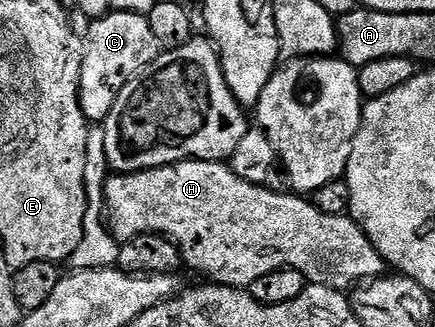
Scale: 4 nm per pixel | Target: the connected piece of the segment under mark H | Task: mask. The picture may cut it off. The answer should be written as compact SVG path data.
M187 159L181 163L171 163L165 167L155 167L145 171L135 171L129 175L112 173L107 176L108 180L104 183L102 194L104 196L104 209L106 212L106 222L112 231L112 235L121 241L127 241L139 235L163 235L164 238L172 240L180 248L180 258L185 268L189 267L192 271L197 271L200 275L205 275L205 280L221 287L238 287L246 289L258 281L258 277L266 277L266 273L274 273L278 269L298 269L307 277L309 284L318 287L329 287L335 291L347 292L365 281L379 279L385 274L386 264L384 258L374 249L374 245L366 237L366 233L348 215L331 215L322 213L312 204L311 198L301 197L296 193L284 191L271 191L271 186L261 185L244 181L234 173L231 166L224 161L213 161L210 159Z

